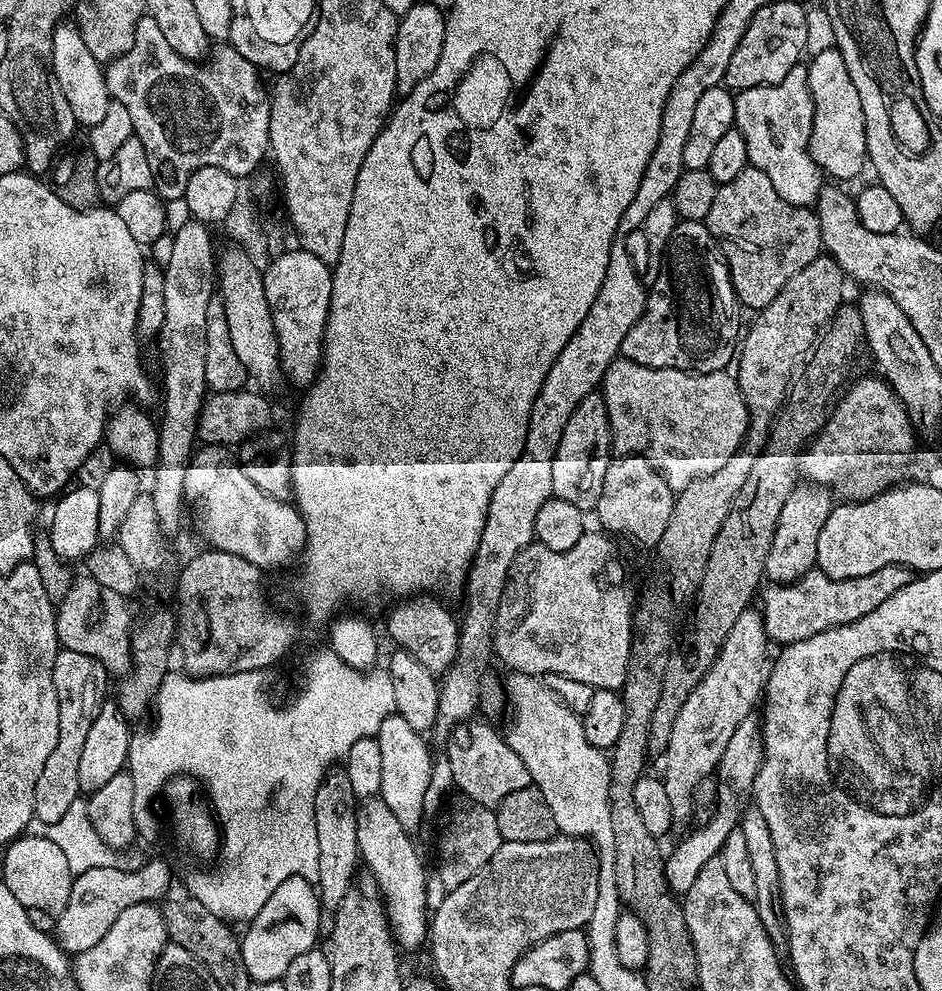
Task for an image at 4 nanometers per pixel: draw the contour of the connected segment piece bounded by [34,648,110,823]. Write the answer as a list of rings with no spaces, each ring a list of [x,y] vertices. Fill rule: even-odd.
[[[69,648],[57,652],[54,658],[54,690],[58,694],[58,743],[54,745],[54,754],[46,758],[46,766],[42,766],[42,774],[38,777],[38,786],[34,786],[34,817],[46,823],[58,822],[62,814],[73,805],[74,800],[82,796],[78,786],[78,761],[82,755],[82,746],[86,743],[86,733],[94,726],[94,718],[98,718],[100,707],[105,704],[108,692],[110,673],[102,666],[102,662],[94,657],[79,653]]]

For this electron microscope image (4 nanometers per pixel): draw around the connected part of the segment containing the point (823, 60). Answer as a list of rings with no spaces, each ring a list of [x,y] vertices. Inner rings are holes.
[[[837,47],[813,55],[807,61],[807,66],[810,94],[814,98],[814,126],[808,153],[821,172],[836,179],[833,181],[852,180],[868,164],[866,122],[858,89],[854,87],[854,78],[850,78],[850,70],[846,70],[846,58],[842,58]]]

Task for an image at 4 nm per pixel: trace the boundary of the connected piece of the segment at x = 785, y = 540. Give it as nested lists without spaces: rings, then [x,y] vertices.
[[[800,482],[790,498],[786,498],[786,506],[782,506],[782,514],[778,514],[774,542],[770,542],[770,554],[764,567],[764,575],[769,581],[790,584],[816,568],[818,534],[822,534],[822,526],[826,526],[826,518],[830,518],[834,507],[832,491],[826,484]]]

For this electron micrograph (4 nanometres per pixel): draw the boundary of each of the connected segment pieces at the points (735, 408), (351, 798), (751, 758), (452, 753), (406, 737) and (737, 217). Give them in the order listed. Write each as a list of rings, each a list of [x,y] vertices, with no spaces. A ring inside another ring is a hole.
[[[617,358],[606,370],[602,395],[612,431],[613,453],[616,456],[645,456],[655,464],[673,493],[680,493],[695,479],[714,474],[745,443],[748,410],[735,375],[727,371],[683,372],[673,368],[651,368]]]
[[[329,771],[324,777],[314,800],[314,822],[318,830],[318,874],[315,883],[318,885],[323,911],[328,914],[335,913],[342,898],[346,898],[348,889],[353,887],[354,877],[357,875],[356,864],[361,863],[356,825],[358,799],[351,789],[346,772],[336,771]],[[352,875],[354,875],[353,880]]]
[[[755,715],[748,716],[734,730],[734,738],[726,746],[726,754],[722,754],[720,764],[714,773],[716,785],[716,803],[707,817],[708,824],[701,828],[693,827],[687,833],[688,837],[673,850],[667,853],[664,862],[664,877],[668,880],[668,887],[673,893],[683,894],[694,886],[694,878],[698,878],[698,870],[706,866],[710,858],[720,855],[722,842],[730,838],[730,834],[737,828],[740,815],[749,803],[756,786],[756,775],[764,761],[764,737],[762,735],[762,724]]]
[[[465,722],[460,724],[450,733],[447,739],[448,752],[446,759],[450,762],[452,783],[463,795],[474,798],[474,802],[485,804],[486,807],[495,809],[496,805],[506,798],[506,794],[514,794],[514,790],[522,790],[532,784],[530,774],[508,745],[507,739],[500,736],[488,724]]]
[[[393,714],[382,722],[382,726],[376,731],[375,738],[381,746],[382,752],[382,784],[379,797],[383,799],[390,810],[402,822],[402,826],[408,833],[415,833],[420,820],[425,819],[424,799],[426,798],[426,786],[430,786],[430,774],[434,763],[434,755],[428,749],[425,737],[406,718],[399,714]]]
[[[751,166],[717,187],[706,223],[728,264],[732,291],[745,309],[769,306],[794,274],[805,270],[822,254],[820,223],[815,211],[786,202],[774,190],[770,178]]]

